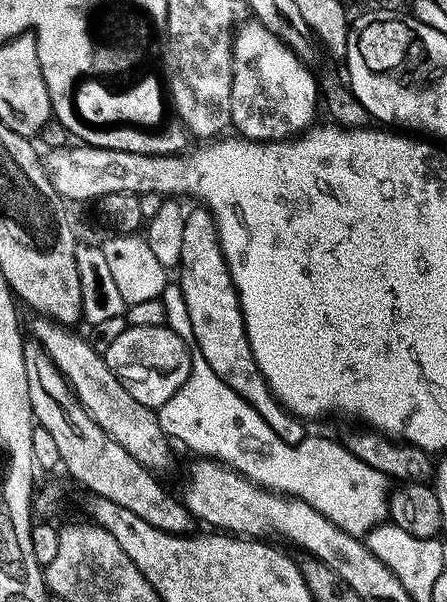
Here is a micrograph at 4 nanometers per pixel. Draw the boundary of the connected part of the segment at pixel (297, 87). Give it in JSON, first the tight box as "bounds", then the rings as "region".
{"bounds":[232,20,320,142],"region":[[[257,20],[243,21],[234,35],[232,126],[250,142],[284,142],[315,125],[320,106],[320,82],[275,34]]]}

